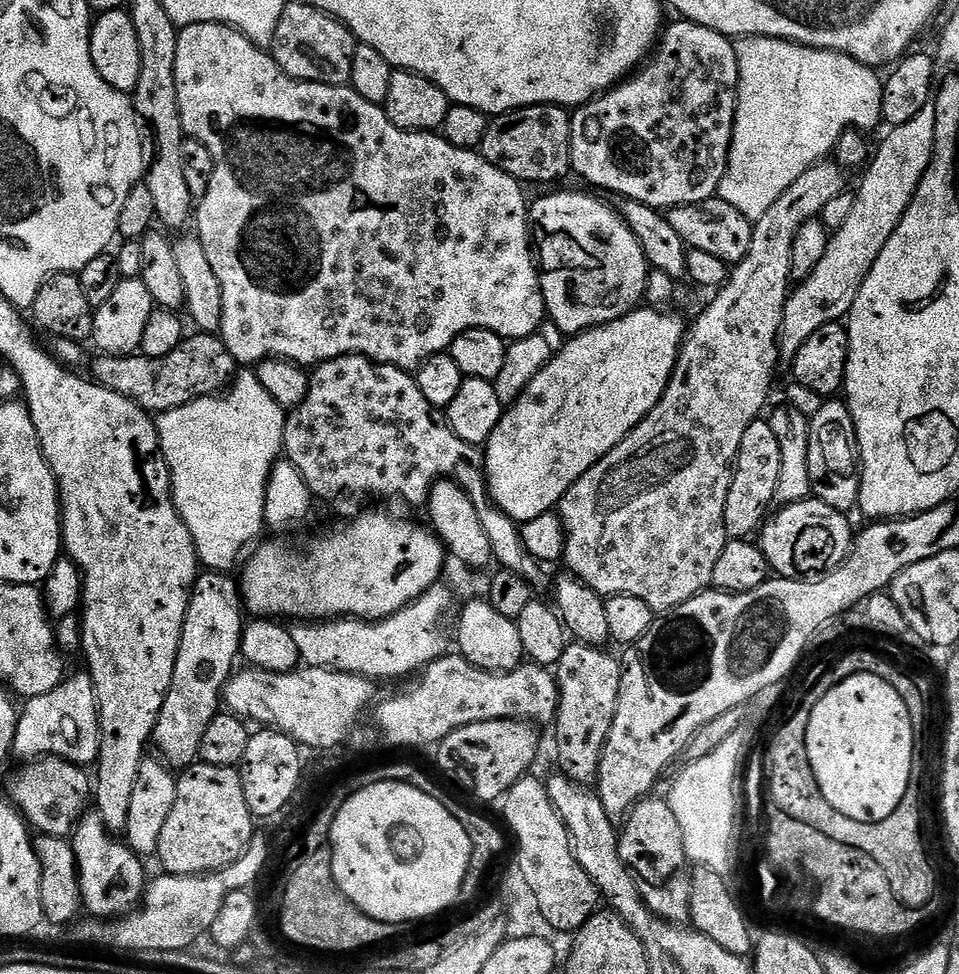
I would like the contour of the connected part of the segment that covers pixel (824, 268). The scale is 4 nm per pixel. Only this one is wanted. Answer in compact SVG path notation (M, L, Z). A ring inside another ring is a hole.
M929 102L910 122L895 125L889 132L892 133L875 146L863 169L864 177L854 188L854 206L846 222L829 235L828 249L818 266L791 289L780 327L779 355L785 361L793 360L796 352L802 350L802 342L806 342L814 330L843 321L854 306L866 274L870 274L874 262L878 262L878 254L882 254L882 246L890 242L890 234L898 230L898 222L902 222L920 179L930 166L934 150L934 106Z

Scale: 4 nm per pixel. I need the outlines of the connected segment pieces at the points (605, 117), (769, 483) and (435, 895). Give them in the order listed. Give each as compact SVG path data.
M680 18L677 21L677 24L669 23L661 31L659 41L650 59L639 71L627 77L616 87L608 89L603 96L597 96L596 99L579 105L571 113L572 172L575 175L580 175L586 183L593 184L596 188L605 188L608 192L616 192L615 195L617 197L634 198L638 202L646 202L646 206L661 210L686 206L703 200L711 200L719 193L720 183L726 174L728 155L732 145L732 131L734 130L734 118L736 117L736 91L740 85L735 43L720 32L710 30L706 26L694 23L692 20Z
M764 418L750 422L738 446L730 490L726 494L724 521L729 540L746 540L757 535L766 519L764 511L768 503L771 505L775 501L781 470L782 449L778 447L778 437L774 435L771 423Z
M389 780L353 792L336 811L330 851L334 878L342 894L358 910L386 926L424 920L457 903L472 853L470 834L446 810L444 800Z

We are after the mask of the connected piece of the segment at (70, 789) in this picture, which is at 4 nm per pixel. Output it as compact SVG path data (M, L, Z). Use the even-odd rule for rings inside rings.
M41 756L35 762L25 763L12 776L7 795L11 803L39 835L71 837L76 823L85 815L94 796L94 780L79 764L72 764L57 756Z

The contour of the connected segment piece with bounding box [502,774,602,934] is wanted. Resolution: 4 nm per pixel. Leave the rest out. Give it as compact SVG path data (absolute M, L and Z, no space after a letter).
M536 774L524 776L518 782L514 782L514 786L510 786L510 790L504 793L503 804L504 820L508 823L509 828L507 828L507 831L509 833L512 831L516 835L514 860L520 864L523 875L531 887L531 892L535 893L535 897L538 898L539 909L542 910L543 917L546 918L547 922L550 922L550 926L558 934L564 934L564 932L568 932L567 934L576 933L589 920L592 913L597 911L602 897L594 886L590 874L586 874L586 870L582 870L582 866L576 860L568 831L558 814L558 810L554 810L554 802L550 802L545 781L543 779L539 780Z

